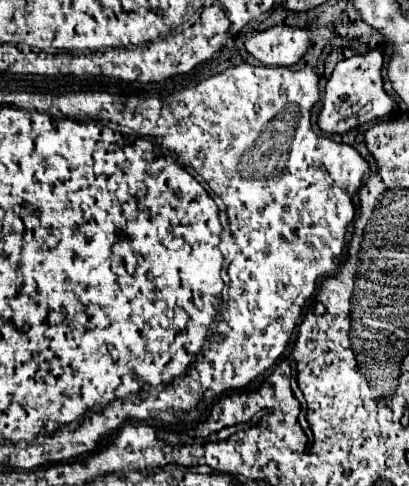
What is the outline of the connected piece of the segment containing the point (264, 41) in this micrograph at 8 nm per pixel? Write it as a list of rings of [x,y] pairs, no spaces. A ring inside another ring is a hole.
[[[278,25],[260,31],[246,39],[246,51],[264,65],[290,67],[298,63],[310,47],[310,37],[304,29]]]

